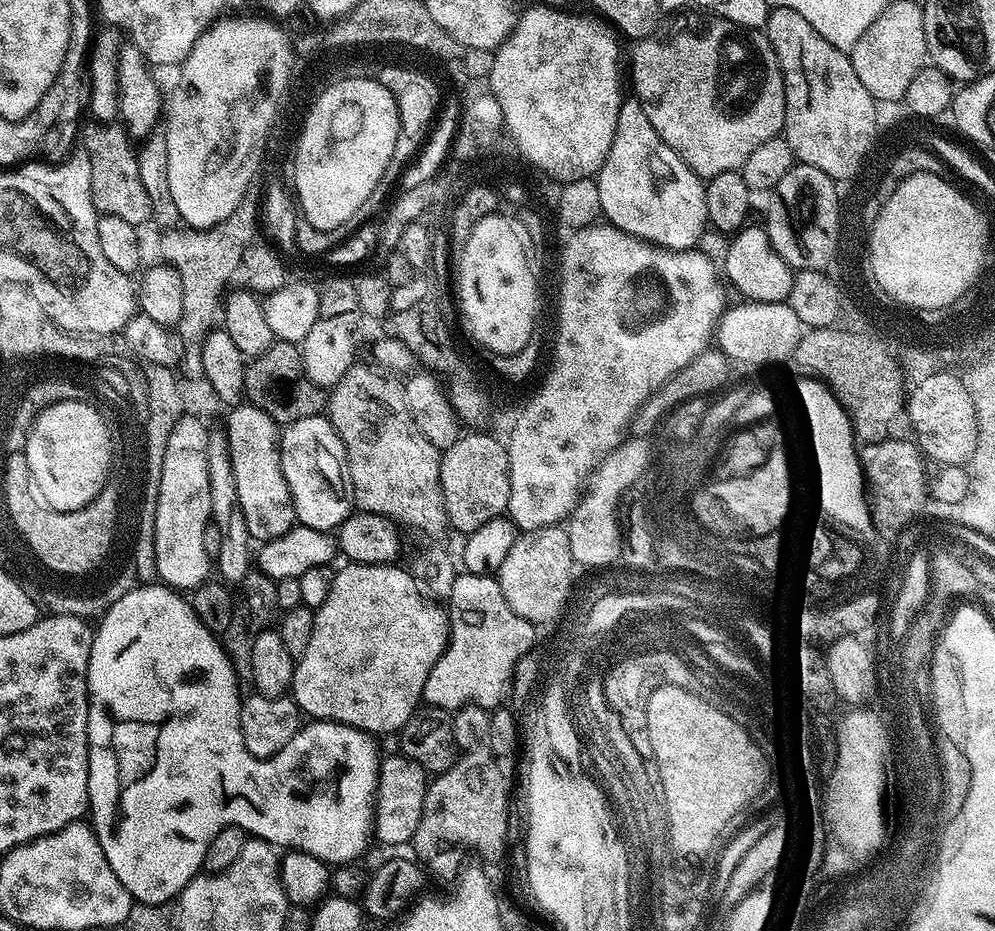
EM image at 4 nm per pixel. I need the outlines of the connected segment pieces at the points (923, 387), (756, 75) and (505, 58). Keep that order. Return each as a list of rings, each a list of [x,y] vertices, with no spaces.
[[[957,373],[951,376],[935,376],[915,381],[916,388],[907,393],[906,416],[916,431],[915,443],[919,451],[929,461],[937,460],[937,465],[964,466],[975,454],[975,425],[973,424],[971,394],[969,385]]]
[[[681,10],[672,17],[665,19],[660,27],[649,36],[643,36],[635,41],[632,47],[632,86],[636,90],[634,98],[646,110],[646,118],[650,118],[650,126],[658,130],[658,138],[666,142],[686,162],[686,166],[695,176],[707,178],[735,172],[743,168],[746,158],[762,146],[762,142],[770,142],[770,138],[781,135],[784,130],[784,115],[786,114],[786,94],[784,93],[784,75],[778,62],[778,54],[774,54],[774,46],[770,46],[767,35],[754,28],[737,28],[724,16],[717,16],[708,10]]]
[[[525,7],[513,30],[511,43],[497,60],[493,76],[496,94],[524,152],[536,161],[537,166],[544,165],[544,168],[554,172],[553,181],[558,176],[582,176],[587,179],[599,173],[614,142],[618,110],[622,103],[620,60],[616,57],[617,37],[607,27],[599,28],[580,16],[570,15],[569,11],[558,8]]]

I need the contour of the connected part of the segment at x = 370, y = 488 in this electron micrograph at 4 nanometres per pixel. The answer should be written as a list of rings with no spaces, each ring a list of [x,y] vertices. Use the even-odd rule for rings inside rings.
[[[356,362],[351,368],[343,369],[342,375],[327,396],[326,415],[346,450],[348,482],[352,486],[355,507],[362,512],[385,516],[393,524],[401,527],[404,525],[420,535],[420,541],[416,544],[416,553],[413,554],[412,561],[406,564],[407,571],[416,579],[418,590],[427,600],[447,601],[452,595],[452,587],[458,575],[458,560],[457,557],[456,560],[452,557],[447,544],[450,525],[440,481],[442,452],[432,445],[430,438],[426,438],[422,430],[418,430],[414,418],[410,418],[403,383],[391,375],[383,374],[375,367],[367,368],[366,365]]]

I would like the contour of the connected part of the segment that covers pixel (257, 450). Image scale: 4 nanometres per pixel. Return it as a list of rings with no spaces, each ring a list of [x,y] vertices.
[[[241,402],[235,405],[235,407],[233,407],[229,412],[232,413],[230,413],[228,416],[228,430],[226,430],[226,437],[228,439],[230,462],[233,463],[235,485],[237,486],[237,502],[241,510],[242,518],[244,518],[246,522],[246,530],[249,531],[253,541],[263,542],[265,540],[273,540],[282,534],[286,534],[297,523],[296,511],[294,510],[294,502],[292,501],[292,495],[290,494],[290,486],[286,486],[286,478],[282,474],[282,462],[280,461],[281,433],[278,431],[278,428],[276,432],[277,421],[273,419],[273,417],[267,416],[267,414],[265,414],[261,408],[257,408],[256,405],[247,402]]]

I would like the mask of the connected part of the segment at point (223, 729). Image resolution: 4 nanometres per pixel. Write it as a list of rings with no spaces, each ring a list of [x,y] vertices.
[[[147,583],[114,602],[99,617],[100,629],[95,629],[88,663],[88,806],[90,827],[96,833],[110,862],[110,870],[118,874],[118,882],[126,886],[133,901],[142,904],[167,905],[175,901],[180,891],[197,876],[204,867],[207,847],[215,835],[224,827],[240,827],[245,834],[266,840],[280,850],[297,850],[314,854],[329,866],[355,861],[368,844],[368,835],[374,832],[374,797],[376,795],[376,773],[380,771],[380,760],[376,756],[376,744],[371,735],[345,724],[334,724],[331,720],[308,722],[298,733],[298,742],[282,746],[278,754],[263,760],[246,750],[240,729],[240,706],[242,692],[236,689],[236,670],[224,651],[223,643],[194,614],[191,603],[179,591],[163,583]]]

